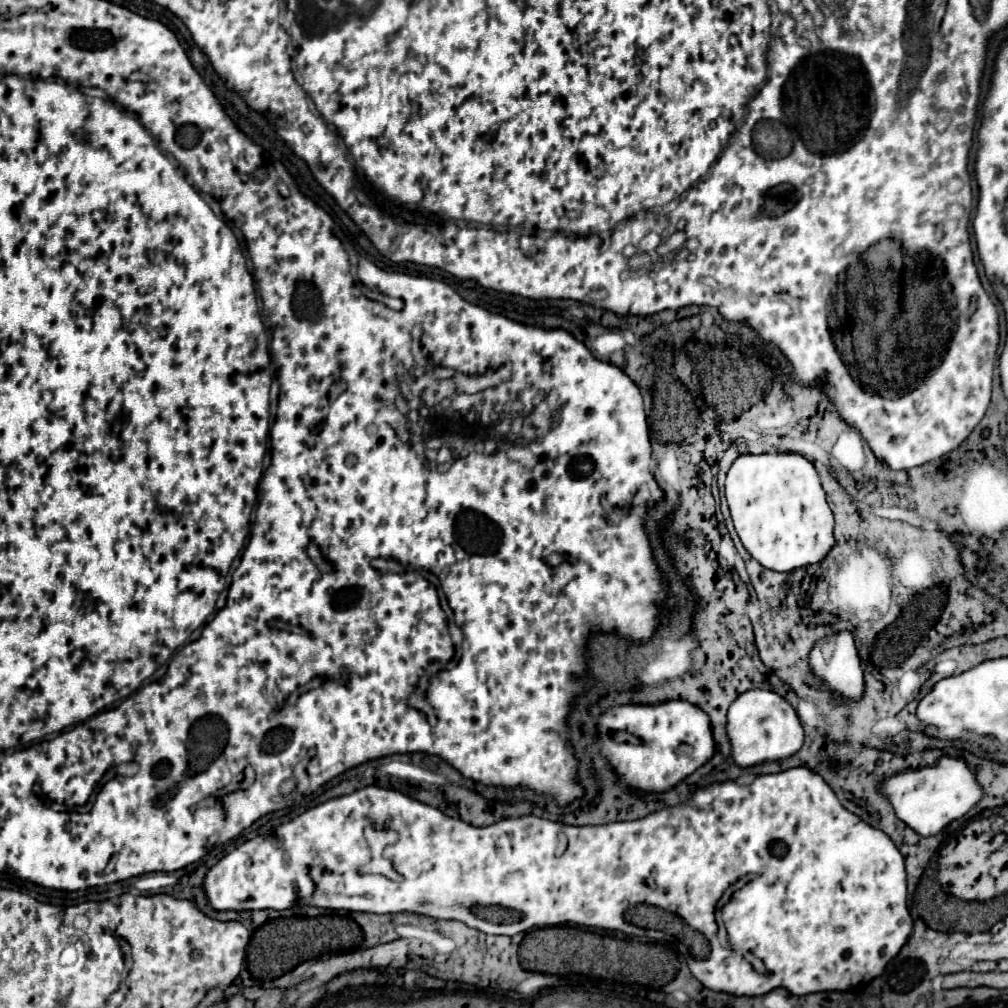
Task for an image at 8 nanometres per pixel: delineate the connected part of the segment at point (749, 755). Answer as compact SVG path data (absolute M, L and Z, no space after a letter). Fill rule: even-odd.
M749 690L729 708L727 734L733 746L733 758L739 766L753 766L765 760L781 760L795 754L803 744L803 726L795 708L771 690Z

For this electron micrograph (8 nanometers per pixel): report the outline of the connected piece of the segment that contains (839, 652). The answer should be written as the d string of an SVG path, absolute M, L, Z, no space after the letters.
M839 632L819 640L809 654L809 664L815 676L823 678L833 692L841 692L851 700L861 698L863 670L849 632Z

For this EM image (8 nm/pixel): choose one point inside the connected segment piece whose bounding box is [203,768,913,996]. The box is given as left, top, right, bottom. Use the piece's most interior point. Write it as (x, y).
(832, 913)

